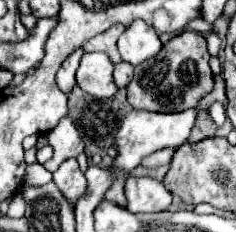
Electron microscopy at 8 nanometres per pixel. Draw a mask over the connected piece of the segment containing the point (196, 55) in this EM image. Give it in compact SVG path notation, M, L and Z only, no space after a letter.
M190 30L176 34L158 52L158 56L134 68L134 80L126 86L130 106L136 110L152 110L152 112L182 112L194 108L198 100L206 96L214 86L208 60L210 54L206 50L206 38L202 34Z

